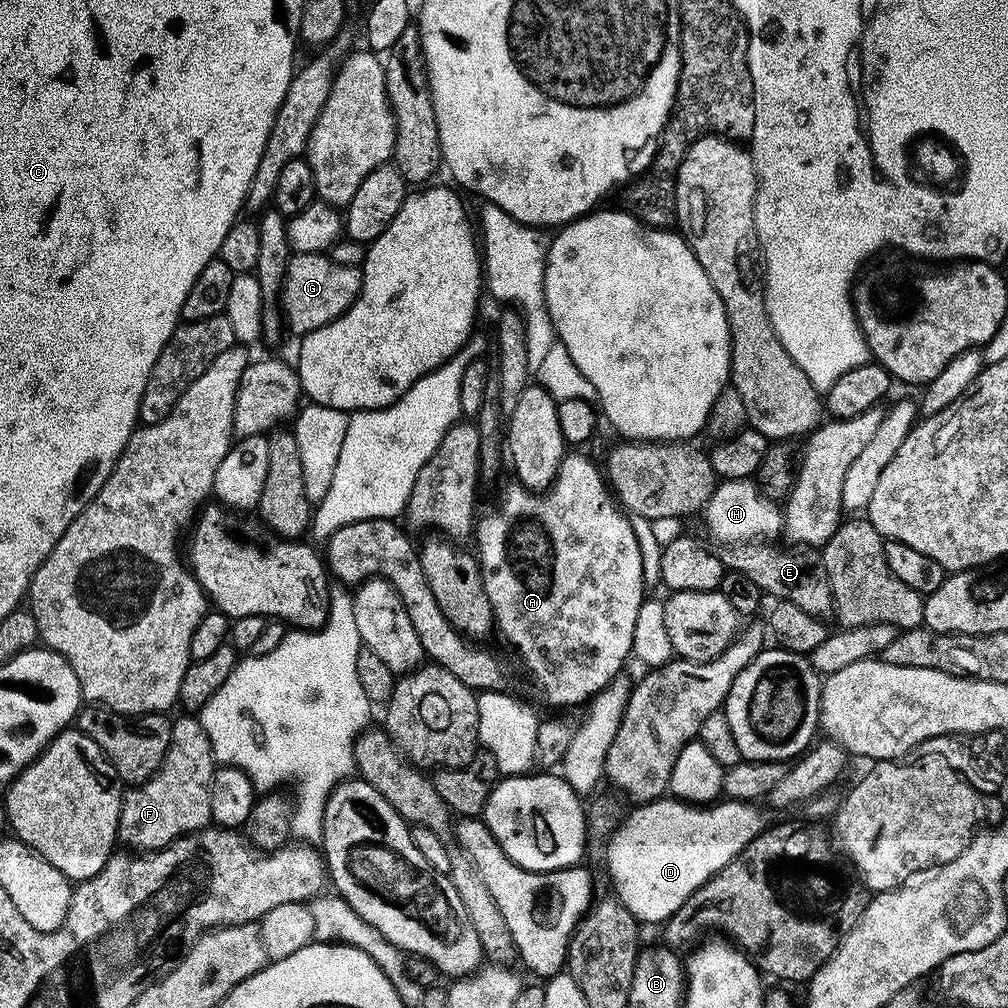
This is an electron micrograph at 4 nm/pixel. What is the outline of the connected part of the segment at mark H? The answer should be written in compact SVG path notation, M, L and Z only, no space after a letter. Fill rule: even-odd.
M751 479L720 480L714 494L702 509L708 528L721 540L721 545L772 542L784 531L784 514L781 505L763 495Z

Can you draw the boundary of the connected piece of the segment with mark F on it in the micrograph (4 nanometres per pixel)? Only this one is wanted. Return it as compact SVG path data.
M184 715L188 716L172 720L170 746L160 769L145 784L129 787L124 793L119 835L129 849L144 854L158 852L180 836L201 832L213 823L210 798L218 765L216 755L212 753L212 737L206 734L195 715Z

